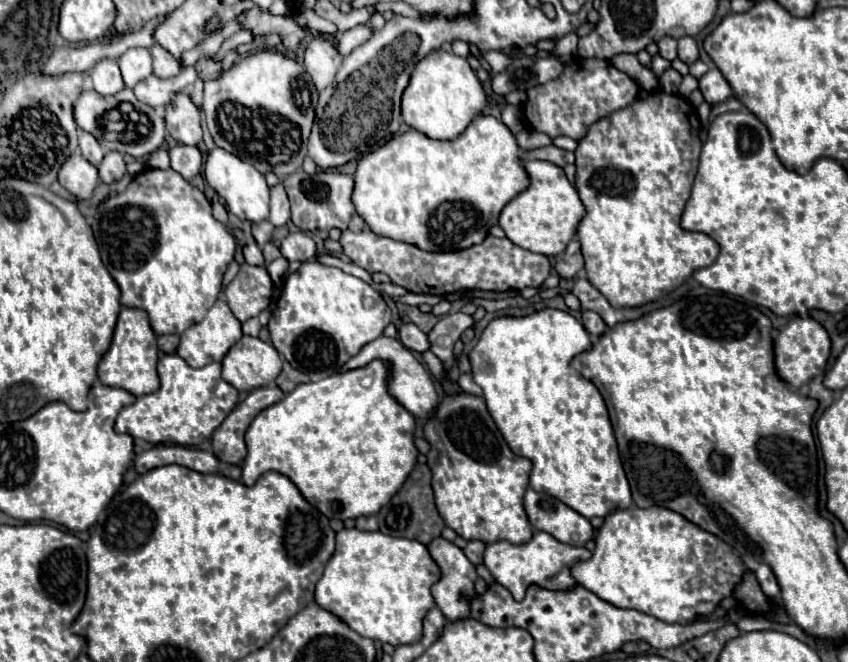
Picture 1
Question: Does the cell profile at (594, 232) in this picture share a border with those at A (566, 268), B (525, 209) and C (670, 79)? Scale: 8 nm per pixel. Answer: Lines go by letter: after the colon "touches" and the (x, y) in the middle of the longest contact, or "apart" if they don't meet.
A: touches (582, 253)
B: touches (582, 204)
C: touches (667, 92)

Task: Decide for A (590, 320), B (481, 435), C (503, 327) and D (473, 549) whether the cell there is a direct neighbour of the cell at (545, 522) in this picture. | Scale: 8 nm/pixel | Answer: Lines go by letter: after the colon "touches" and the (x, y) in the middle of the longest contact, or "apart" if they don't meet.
A: apart
B: touches (526, 511)
C: touches (560, 500)
D: apart

